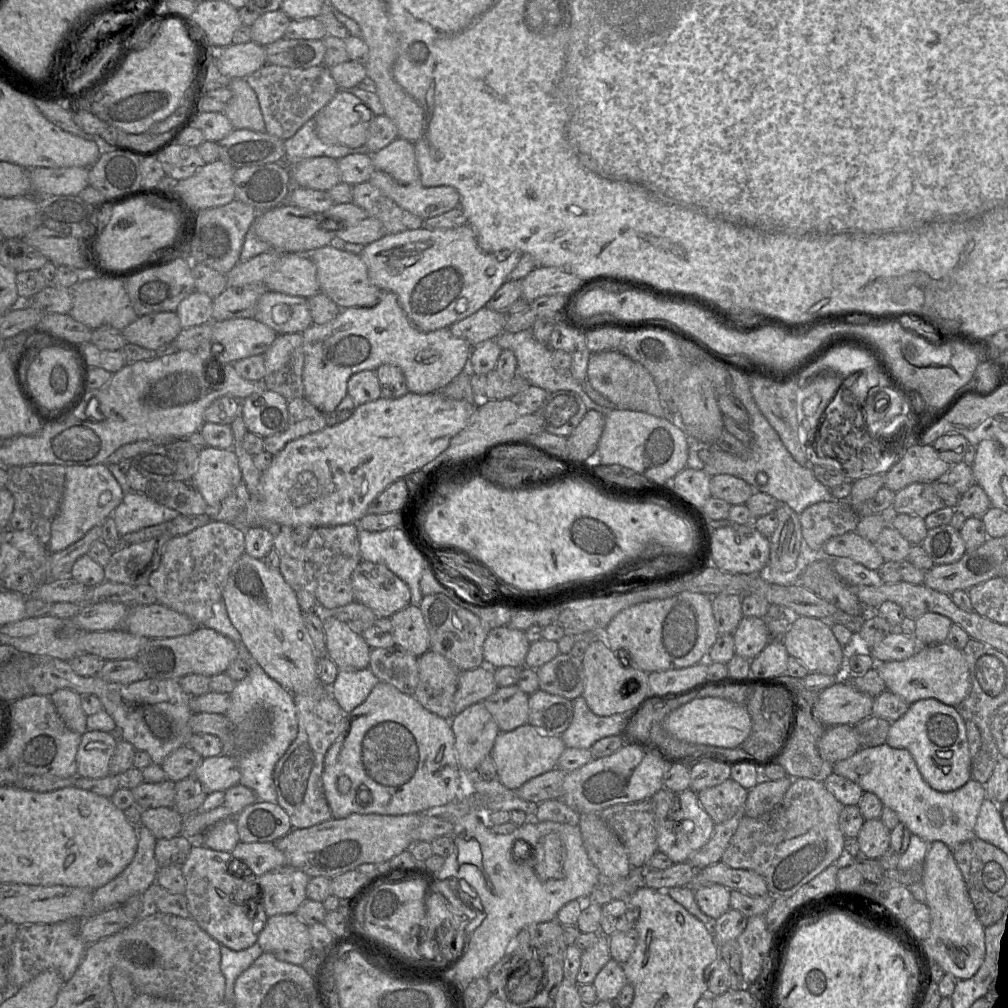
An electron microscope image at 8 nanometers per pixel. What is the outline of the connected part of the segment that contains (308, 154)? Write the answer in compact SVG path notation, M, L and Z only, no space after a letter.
M308 120L291 138L285 140L286 165L292 166L306 158L330 157L339 160L347 155L367 152L364 147L349 148L344 145L326 144L316 134L316 120Z

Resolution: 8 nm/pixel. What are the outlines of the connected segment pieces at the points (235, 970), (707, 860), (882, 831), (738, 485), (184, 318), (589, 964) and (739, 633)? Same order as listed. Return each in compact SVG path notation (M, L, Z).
M255 943L251 947L234 951L220 945L220 970L225 977L225 1001L234 1006L234 985L237 977L251 966L264 951Z
M742 812L729 820L715 825L709 841L688 859L688 863L697 869L704 869L710 865L721 862L721 858L742 819Z
M880 819L865 821L856 837L860 856L878 860L890 847L890 832Z
M729 474L710 477L711 497L720 498L730 505L745 504L754 489L744 480Z
M193 292L177 307L182 328L198 326L212 321L213 298L205 293Z
M598 933L594 945L582 953L576 984L593 984L598 973L611 959L609 937Z
M743 616L732 635L735 654L751 660L768 644L767 619Z

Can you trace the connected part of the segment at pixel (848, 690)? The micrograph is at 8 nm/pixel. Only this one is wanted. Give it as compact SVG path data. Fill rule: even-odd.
M846 679L818 693L813 716L824 726L856 725L872 716L874 698L858 691Z

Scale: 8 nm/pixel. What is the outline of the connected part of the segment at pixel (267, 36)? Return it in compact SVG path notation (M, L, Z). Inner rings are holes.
M280 9L260 14L251 25L251 41L266 46L283 38L290 20Z

